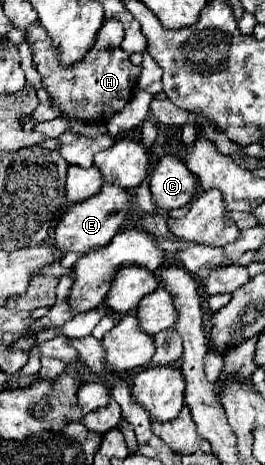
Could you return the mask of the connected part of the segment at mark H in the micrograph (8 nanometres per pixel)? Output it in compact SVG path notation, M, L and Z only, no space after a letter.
M104 19L102 27L98 29L96 43L86 53L86 57L74 65L62 65L58 61L58 51L50 43L48 33L38 23L26 29L26 39L32 43L34 51L34 67L42 75L42 85L50 95L52 107L60 111L60 117L82 123L102 123L122 111L122 107L132 99L142 73L142 65L136 67L130 63L128 53L124 53L120 47L122 37L122 25L118 21Z

